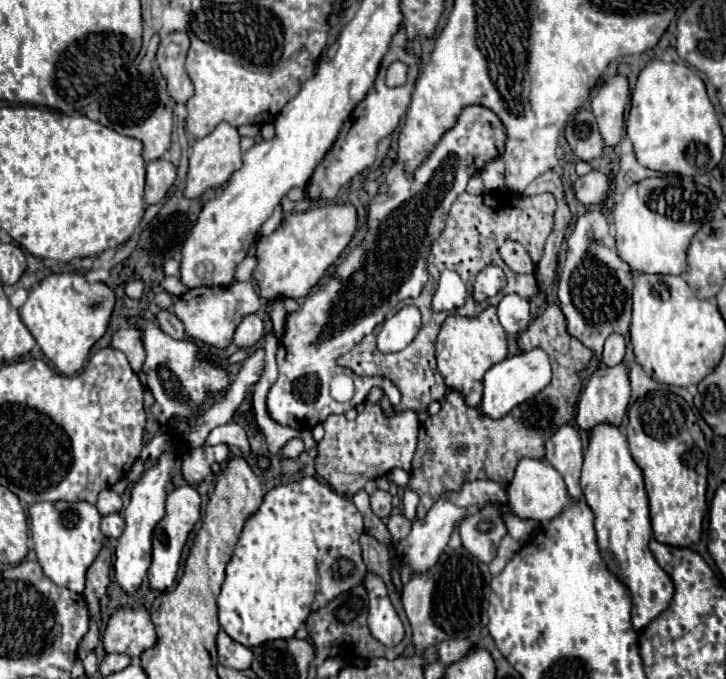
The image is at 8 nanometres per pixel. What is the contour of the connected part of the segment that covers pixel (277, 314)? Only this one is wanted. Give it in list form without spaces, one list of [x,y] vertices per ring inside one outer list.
[[[283,300],[281,302],[269,302],[269,308],[271,308],[269,316],[273,322],[273,334],[279,340],[279,334],[283,334],[283,322],[287,320],[287,310],[283,306]]]

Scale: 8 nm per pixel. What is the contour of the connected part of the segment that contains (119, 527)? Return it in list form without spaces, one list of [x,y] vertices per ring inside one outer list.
[[[113,512],[113,514],[107,514],[103,516],[101,520],[101,532],[107,536],[107,538],[119,538],[121,532],[125,528],[125,520],[119,512]]]

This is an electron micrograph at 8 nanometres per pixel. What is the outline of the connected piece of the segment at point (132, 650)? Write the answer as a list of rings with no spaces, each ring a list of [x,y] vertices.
[[[117,610],[105,628],[103,646],[107,654],[127,654],[131,658],[155,646],[155,626],[147,610]]]

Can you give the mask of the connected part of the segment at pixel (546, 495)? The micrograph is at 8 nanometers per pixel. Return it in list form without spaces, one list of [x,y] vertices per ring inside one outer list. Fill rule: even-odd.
[[[533,458],[519,460],[517,470],[515,470],[515,478],[507,488],[507,496],[509,496],[509,506],[511,506],[513,514],[517,514],[519,518],[537,520],[537,522],[547,522],[555,516],[559,516],[569,502],[567,488],[565,488],[561,474],[549,462],[533,460]]]

